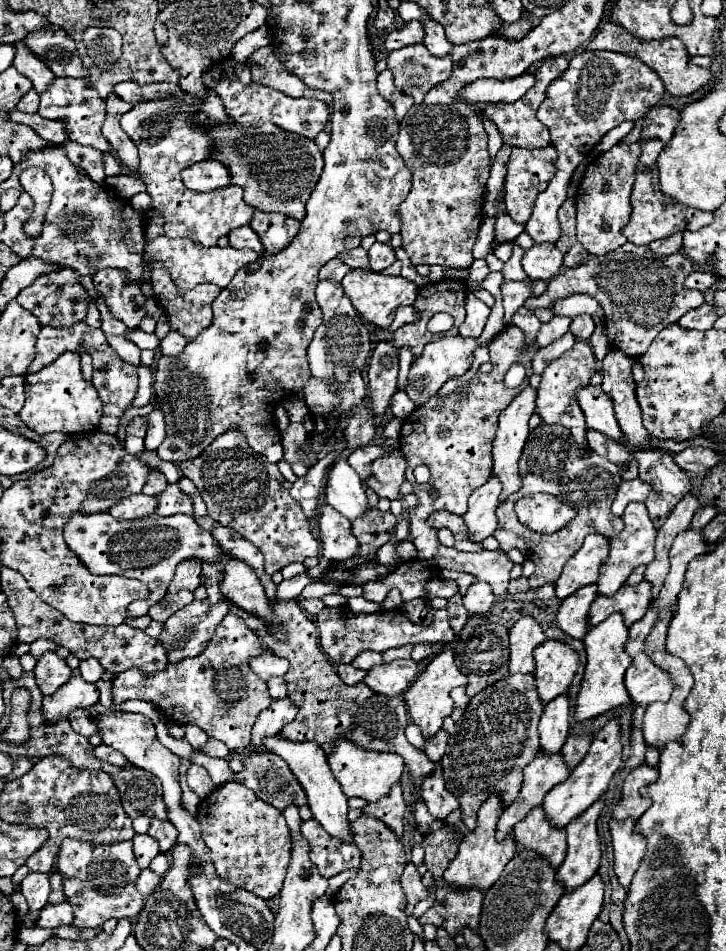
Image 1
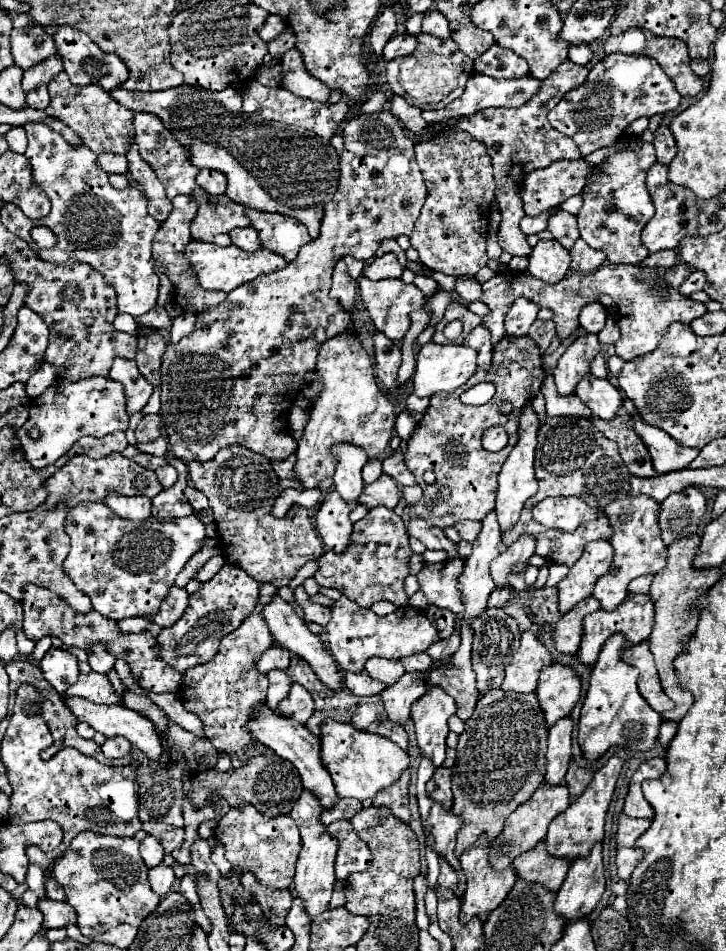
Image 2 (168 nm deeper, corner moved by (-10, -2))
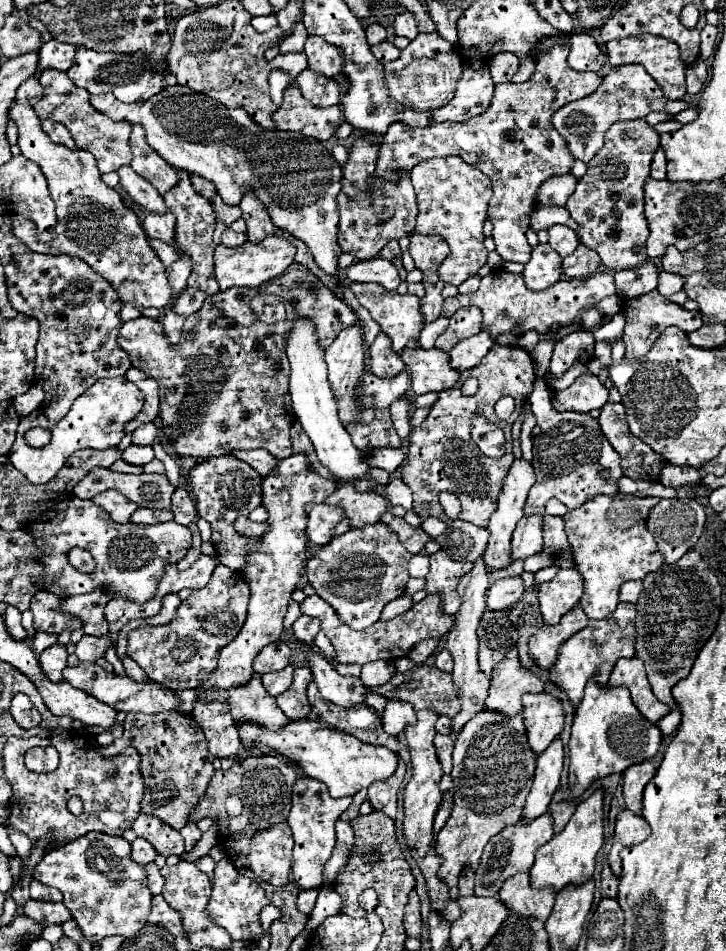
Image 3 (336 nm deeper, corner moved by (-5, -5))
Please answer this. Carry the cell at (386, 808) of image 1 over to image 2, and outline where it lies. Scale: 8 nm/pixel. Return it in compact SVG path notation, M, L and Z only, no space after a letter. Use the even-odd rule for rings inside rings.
M404 770L402 776L388 788L380 790L374 796L374 806L386 806L396 818L400 818L402 822L410 820L410 808L408 808L408 780L410 780L410 772Z

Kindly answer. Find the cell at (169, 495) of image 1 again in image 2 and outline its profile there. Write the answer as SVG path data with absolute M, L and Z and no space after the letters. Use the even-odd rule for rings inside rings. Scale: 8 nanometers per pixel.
M166 454L168 464L172 464L178 470L178 480L174 486L162 490L158 496L152 498L152 516L156 518L180 518L190 516L190 504L184 498L184 488L188 484L188 468L180 458L174 458L174 454Z

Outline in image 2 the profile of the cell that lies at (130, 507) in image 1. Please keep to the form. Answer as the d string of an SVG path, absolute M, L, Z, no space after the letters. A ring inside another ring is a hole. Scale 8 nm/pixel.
M108 494L104 504L110 506L120 518L128 520L146 520L150 518L150 498L146 496L120 496Z

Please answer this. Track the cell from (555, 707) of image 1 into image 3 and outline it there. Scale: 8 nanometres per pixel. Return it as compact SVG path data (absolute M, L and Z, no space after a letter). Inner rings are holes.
M557 737L557 739L551 741L549 749L545 749L537 757L533 787L527 795L527 803L525 803L525 809L523 809L525 821L531 821L531 819L535 819L535 817L539 817L541 813L547 811L551 797L559 787L561 769L563 769L563 743Z

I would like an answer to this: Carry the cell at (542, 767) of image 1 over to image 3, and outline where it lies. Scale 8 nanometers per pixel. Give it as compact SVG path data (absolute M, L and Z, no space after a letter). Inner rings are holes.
M547 811L533 821L517 821L517 825L509 825L505 831L497 833L497 837L491 837L483 849L479 869L475 871L475 893L479 897L495 897L505 879L519 871L529 871L533 867L537 847L549 841L553 835L555 835L553 819L551 813Z

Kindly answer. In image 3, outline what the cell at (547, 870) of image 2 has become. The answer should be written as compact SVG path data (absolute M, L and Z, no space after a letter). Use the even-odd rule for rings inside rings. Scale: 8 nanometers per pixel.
M525 871L505 881L505 885L499 891L499 899L519 915L537 917L545 921L555 903L555 889L549 887L535 889L529 881L529 871Z

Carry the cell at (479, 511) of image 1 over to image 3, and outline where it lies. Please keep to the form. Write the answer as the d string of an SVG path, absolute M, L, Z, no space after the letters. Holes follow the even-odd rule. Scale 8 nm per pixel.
M481 557L481 561L475 561L473 569L469 573L465 573L465 577L461 577L461 581L457 583L457 593L461 597L461 607L455 613L455 625L451 627L451 631L447 633L443 645L451 651L453 659L455 659L455 667L453 667L453 683L457 685L457 693L461 695L461 711L457 713L457 717L451 719L451 727L453 733L459 733L463 729L463 725L477 713L483 709L483 703L487 699L487 691L489 691L489 679L485 677L485 673L479 669L477 665L477 625L479 619L485 611L485 593L489 589L489 573L485 567L485 561Z

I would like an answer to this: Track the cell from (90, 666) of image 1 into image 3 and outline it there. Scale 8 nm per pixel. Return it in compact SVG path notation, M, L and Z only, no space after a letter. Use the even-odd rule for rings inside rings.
M83 635L83 639L75 645L75 655L79 657L81 663L85 663L85 661L95 663L95 659L105 657L107 649L113 647L113 645L115 645L115 641L113 641L109 635L105 635L105 637Z

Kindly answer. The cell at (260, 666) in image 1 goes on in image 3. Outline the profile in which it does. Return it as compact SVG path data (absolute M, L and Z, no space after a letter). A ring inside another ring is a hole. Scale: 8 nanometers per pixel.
M277 641L267 645L263 651L259 651L259 655L253 661L253 669L263 675L269 671L279 671L283 667L289 665L289 657L291 657L291 649L285 641Z

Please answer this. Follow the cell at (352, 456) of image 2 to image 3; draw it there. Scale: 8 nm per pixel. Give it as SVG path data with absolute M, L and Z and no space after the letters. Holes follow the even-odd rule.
M299 319L289 333L289 345L287 345L287 357L291 363L291 399L293 399L293 411L305 433L309 435L315 455L329 469L329 473L339 483L351 483L359 477L363 477L369 471L367 459L363 453L353 445L347 429L337 421L337 403L333 397L333 391L327 383L327 365L323 361L323 349L317 345L315 327L309 319Z

